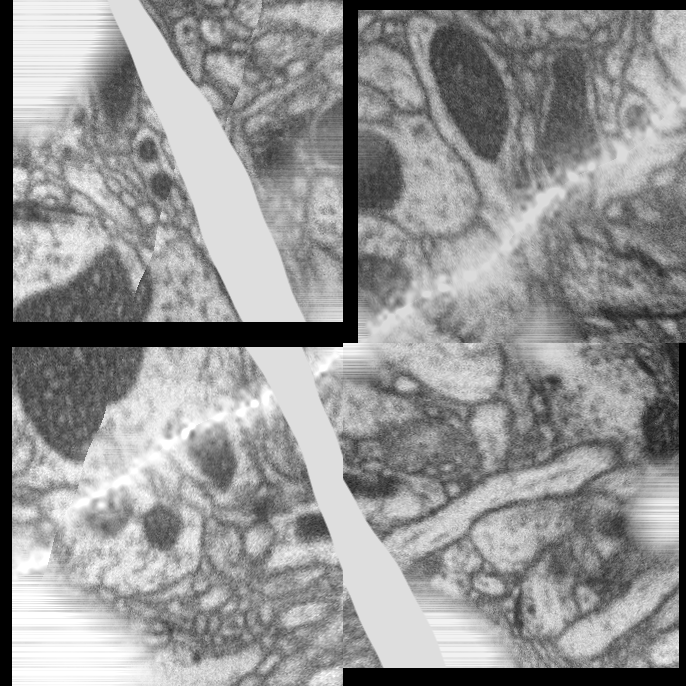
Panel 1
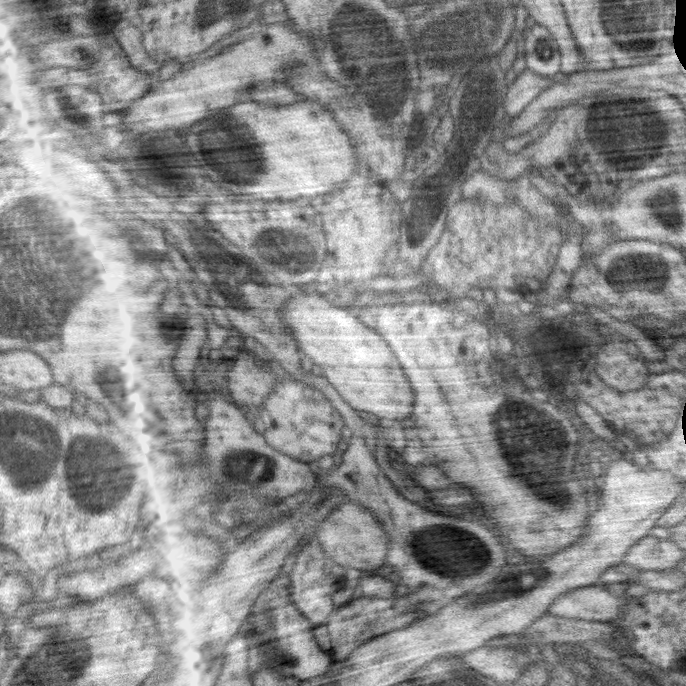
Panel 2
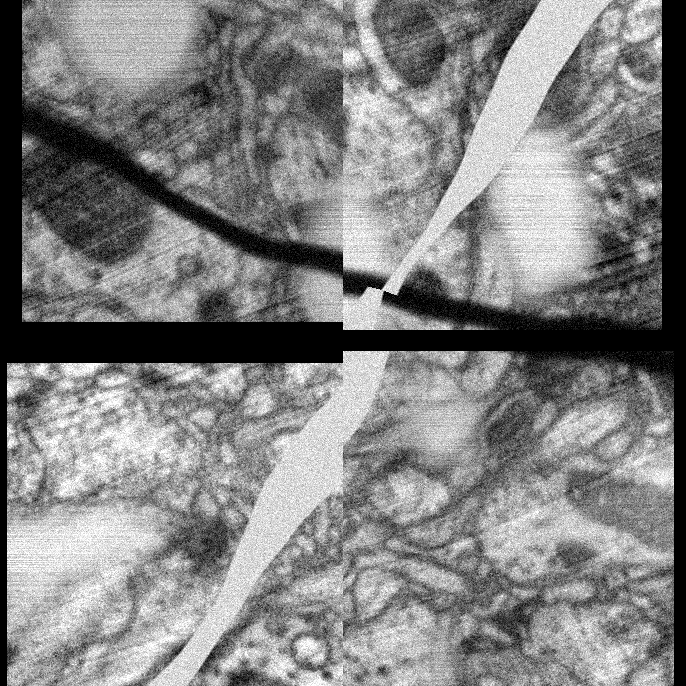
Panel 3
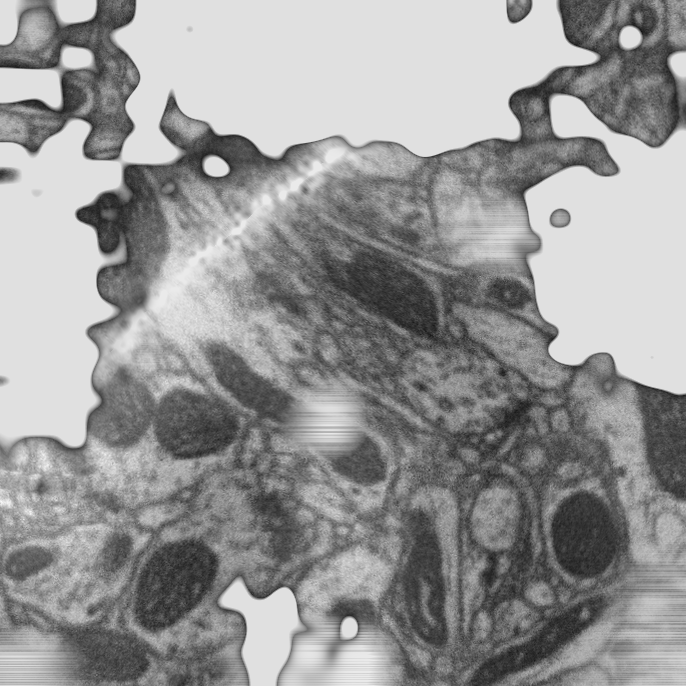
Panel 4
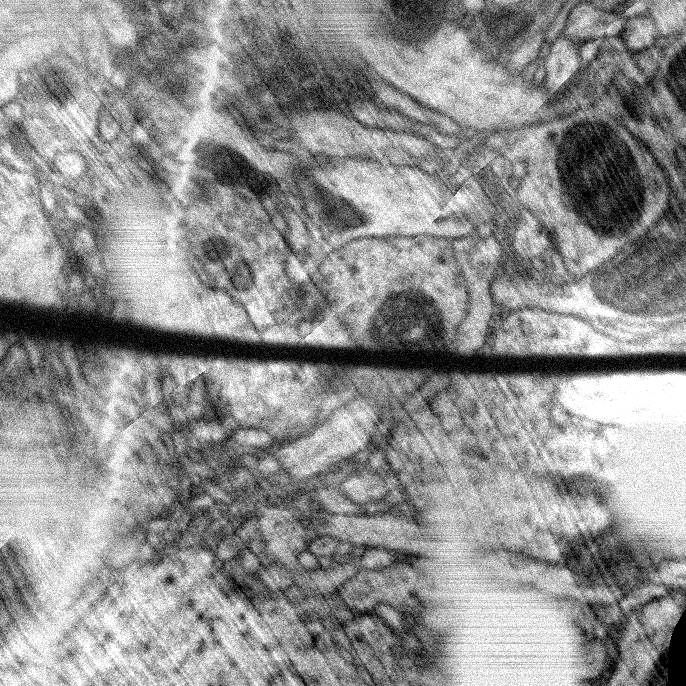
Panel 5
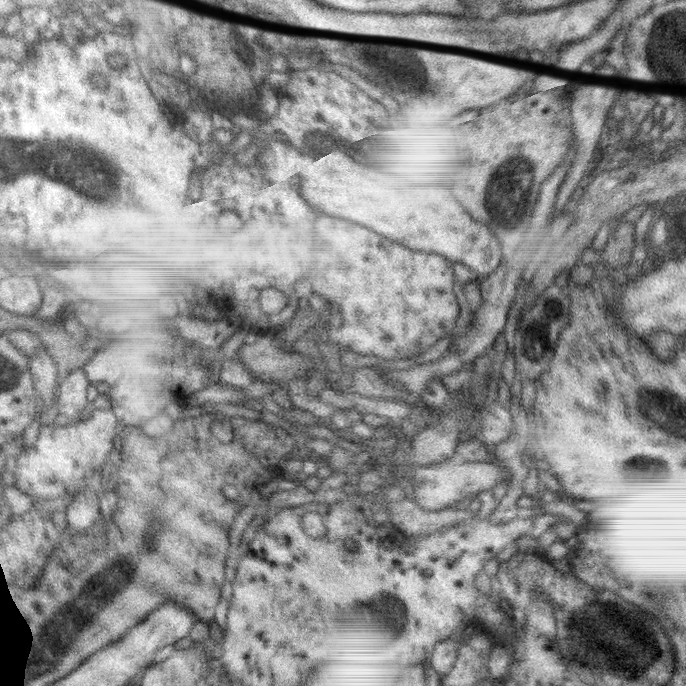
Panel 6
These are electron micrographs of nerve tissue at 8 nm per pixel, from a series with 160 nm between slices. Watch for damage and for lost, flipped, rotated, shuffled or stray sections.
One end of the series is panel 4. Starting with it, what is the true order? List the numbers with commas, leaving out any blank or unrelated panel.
4, 2, 1, 3, 6, 5

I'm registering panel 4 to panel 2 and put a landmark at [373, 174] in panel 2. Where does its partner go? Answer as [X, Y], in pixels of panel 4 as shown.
[473, 171]

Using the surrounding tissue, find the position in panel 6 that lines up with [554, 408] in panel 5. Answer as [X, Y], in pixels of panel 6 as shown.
[652, 317]

